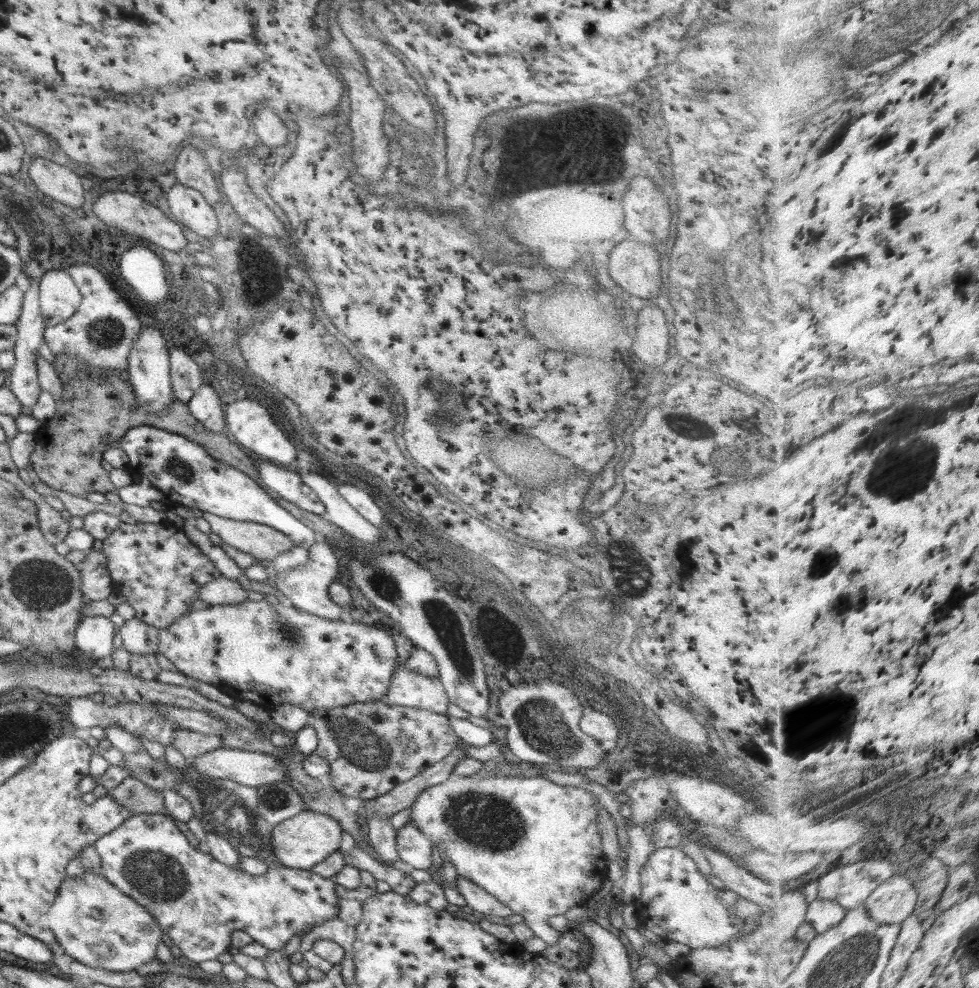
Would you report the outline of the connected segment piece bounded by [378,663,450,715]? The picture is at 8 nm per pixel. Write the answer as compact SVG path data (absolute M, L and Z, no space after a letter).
M400 663L393 671L388 692L378 700L384 704L407 706L431 710L436 714L447 714L448 695L441 680L410 671Z

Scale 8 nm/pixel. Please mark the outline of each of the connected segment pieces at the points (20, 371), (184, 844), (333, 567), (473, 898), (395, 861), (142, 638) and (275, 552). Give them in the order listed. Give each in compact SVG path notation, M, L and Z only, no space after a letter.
M33 283L23 296L21 315L15 322L17 328L16 346L13 348L15 352L15 360L13 368L11 369L10 390L14 396L24 406L31 408L36 404L38 394L41 392L41 386L37 377L37 364L35 363L36 355L42 342L44 335L45 324L40 308L39 301L39 283Z
M134 814L118 828L100 837L94 846L101 858L102 874L154 917L164 934L182 950L184 961L190 964L217 960L231 946L235 930L247 932L268 950L280 951L294 936L305 932L307 926L320 926L339 913L339 896L334 881L311 870L288 868L282 864L268 868L261 875L234 870L218 862L210 853L203 853L192 846L175 825L172 816Z
M314 540L314 545L308 548L308 563L304 566L290 569L286 573L276 574L277 589L284 593L287 602L292 604L298 610L308 611L308 614L314 614L320 618L330 618L332 620L341 620L343 608L338 606L328 595L328 586L334 583L338 574L338 558L332 552L328 544L322 540Z
M458 875L455 880L457 888L455 888L475 912L480 912L483 915L494 915L507 918L513 913L503 902L500 902L492 894L488 894L486 890L482 889L475 882L464 878L464 875Z
M372 816L368 821L368 838L375 854L379 854L381 863L394 868L409 871L412 869L400 857L397 851L396 832L390 822L390 816Z
M134 617L117 629L123 642L122 648L132 654L155 654L158 647L158 629Z
M210 512L200 513L201 518L210 524L212 533L218 535L224 544L250 554L258 560L273 561L283 552L294 548L290 538L286 538L270 526L231 520Z

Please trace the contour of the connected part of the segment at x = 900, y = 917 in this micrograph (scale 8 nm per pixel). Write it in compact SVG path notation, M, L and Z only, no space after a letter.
M894 875L869 897L866 906L872 918L884 924L902 924L915 913L919 890L907 875Z

